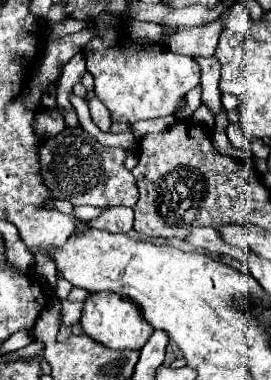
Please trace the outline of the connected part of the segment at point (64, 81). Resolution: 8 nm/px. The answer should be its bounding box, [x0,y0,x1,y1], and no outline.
[55,53,87,113]

